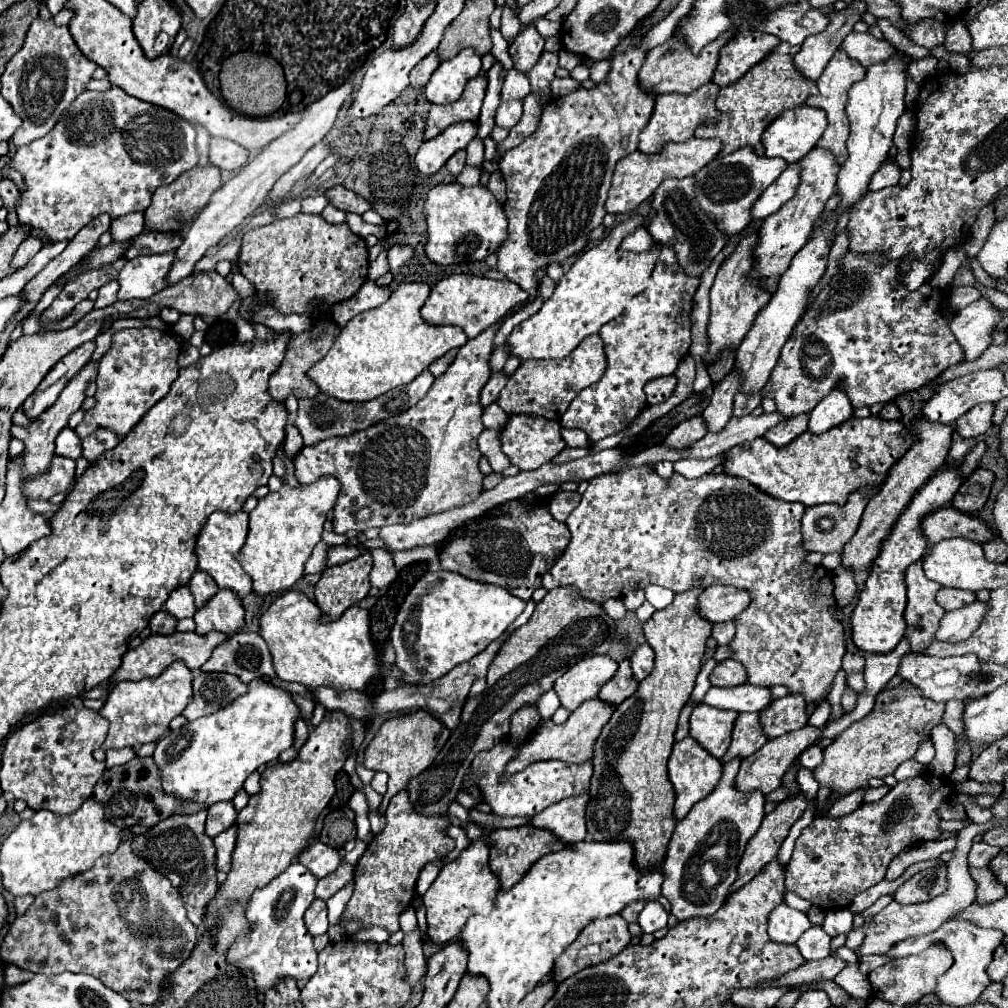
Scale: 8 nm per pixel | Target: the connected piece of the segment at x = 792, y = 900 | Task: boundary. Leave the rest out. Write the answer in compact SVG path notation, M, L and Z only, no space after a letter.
M785 890L784 892L784 901L789 907L797 909L803 913L807 913L812 906L809 901L802 899L798 895L788 890Z

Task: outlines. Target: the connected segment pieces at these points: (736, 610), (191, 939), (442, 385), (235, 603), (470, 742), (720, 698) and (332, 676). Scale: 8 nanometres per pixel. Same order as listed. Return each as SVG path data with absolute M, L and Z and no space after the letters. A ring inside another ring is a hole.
M711 585L699 597L699 611L711 623L733 621L749 603L749 591L729 587L729 585Z
M129 837L115 853L97 859L93 869L65 879L61 887L35 897L27 913L17 917L5 935L1 943L1 959L31 973L87 973L135 1005L153 1005L159 1001L169 973L179 969L195 949L197 935L197 927L187 919L179 889L159 875L143 857L133 853Z
M499 325L469 339L459 349L447 373L435 379L425 399L403 415L353 435L331 437L301 449L293 461L295 477L301 485L325 475L333 475L341 483L333 513L335 533L411 523L413 519L443 513L479 497L483 475L479 471L481 453L477 449L477 437L485 429L481 423L483 409L479 405L479 393L491 375L489 357ZM361 507L371 509L369 523L356 524L355 513Z
M221 589L199 613L195 613L195 623L199 635L207 635L209 631L235 635L245 627L245 609L231 589Z
M573 587L551 589L535 607L533 617L501 645L487 671L487 689L481 695L467 699L457 729L451 733L431 767L409 781L407 793L415 811L419 811L419 815L447 817L451 825L460 826L461 821L451 817L447 807L455 801L475 755L499 745L509 735L511 715L525 705L535 705L539 697L553 687L553 681L571 665L589 655L605 655L613 643L613 619L603 613L599 603L581 599Z
M743 683L737 687L711 687L703 699L703 703L717 709L731 709L737 713L745 711L763 711L773 701L771 691L767 687L757 687L751 683Z
M285 591L259 617L261 637L273 655L275 675L281 681L297 681L305 687L333 687L337 691L363 691L373 675L401 677L397 667L391 671L383 665L369 637L369 613L359 607L349 607L337 621L321 623L319 607L301 591Z

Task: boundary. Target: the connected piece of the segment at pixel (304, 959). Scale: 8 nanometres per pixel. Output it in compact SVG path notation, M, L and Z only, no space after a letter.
M291 863L281 875L271 879L269 885L265 885L263 889L259 889L251 895L251 903L247 903L247 909L245 909L245 917L247 917L247 923L251 925L251 931L247 935L239 935L235 939L235 943L227 951L227 963L237 965L243 971L249 971L253 975L259 997L263 997L267 993L267 989L275 987L281 979L289 977L295 981L307 981L315 975L317 951L313 947L313 937L309 935L309 931L303 923L303 913L315 899L315 893L313 893L315 885L317 885L317 879L311 875L311 871L307 871L307 867L303 867L301 863Z

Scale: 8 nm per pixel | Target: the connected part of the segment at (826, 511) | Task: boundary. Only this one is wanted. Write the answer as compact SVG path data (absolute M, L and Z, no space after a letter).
M879 487L855 491L843 507L839 507L839 505L813 505L813 507L807 507L805 515L803 515L803 549L809 551L809 553L817 551L821 555L843 553L845 543L855 535L855 531L861 523L861 515L865 511L867 501L877 491L879 491Z

